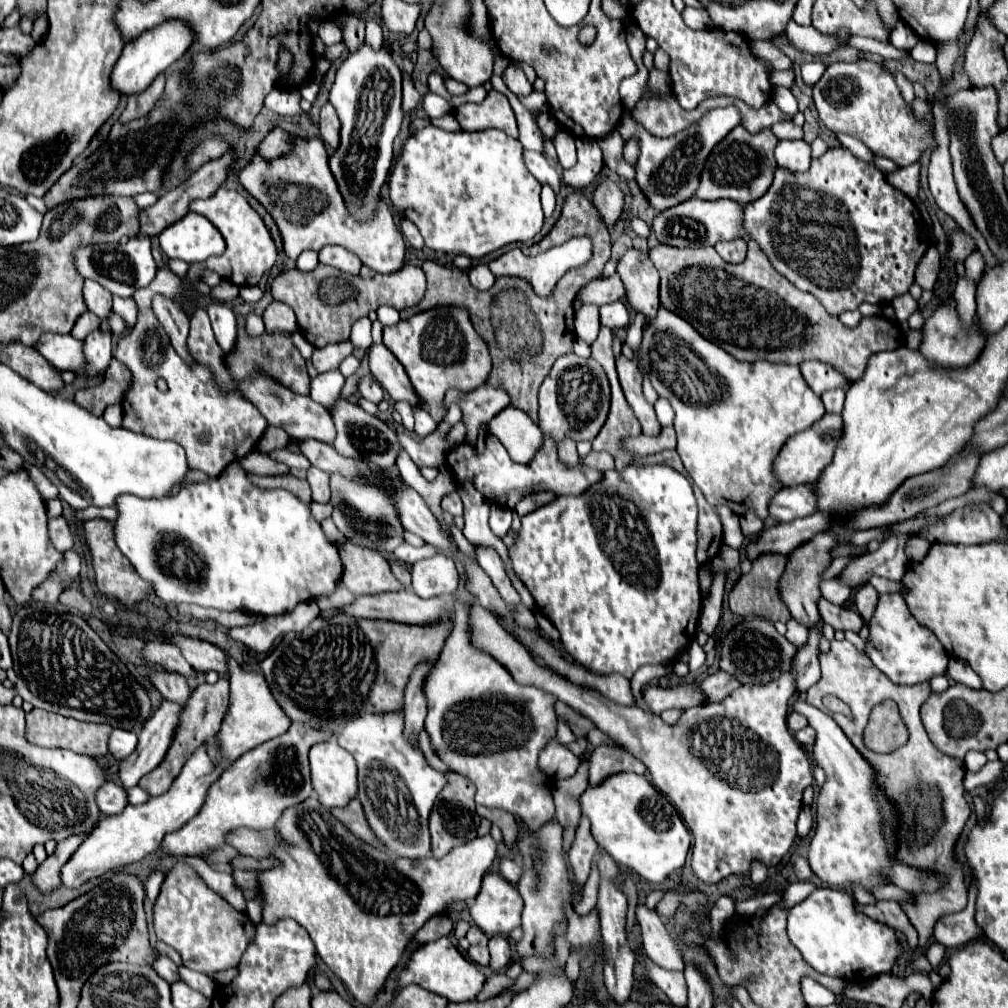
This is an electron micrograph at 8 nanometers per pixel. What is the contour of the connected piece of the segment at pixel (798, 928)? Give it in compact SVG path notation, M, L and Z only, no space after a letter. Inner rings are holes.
M818 887L802 903L790 909L787 934L818 973L852 983L864 983L862 979L888 973L900 953L896 933L890 927L866 917L864 913L858 913L852 897L846 891L830 887Z

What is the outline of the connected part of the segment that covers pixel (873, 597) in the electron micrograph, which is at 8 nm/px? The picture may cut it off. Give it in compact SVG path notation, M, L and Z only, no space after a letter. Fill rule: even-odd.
M870 585L858 587L854 601L856 601L858 613L862 615L862 619L870 621L872 615L874 615L874 611L876 611L876 603L878 603L878 593L874 591L874 587L870 587Z

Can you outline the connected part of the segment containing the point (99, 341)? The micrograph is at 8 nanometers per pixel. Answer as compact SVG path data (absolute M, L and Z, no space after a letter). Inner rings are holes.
M96 329L84 341L84 355L86 355L86 371L76 371L80 375L104 375L112 359L112 333Z

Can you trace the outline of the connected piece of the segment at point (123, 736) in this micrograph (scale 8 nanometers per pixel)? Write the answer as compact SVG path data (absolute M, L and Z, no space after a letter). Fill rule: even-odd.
M114 729L108 741L108 749L116 759L126 759L134 749L136 749L136 733L124 731L124 729Z

